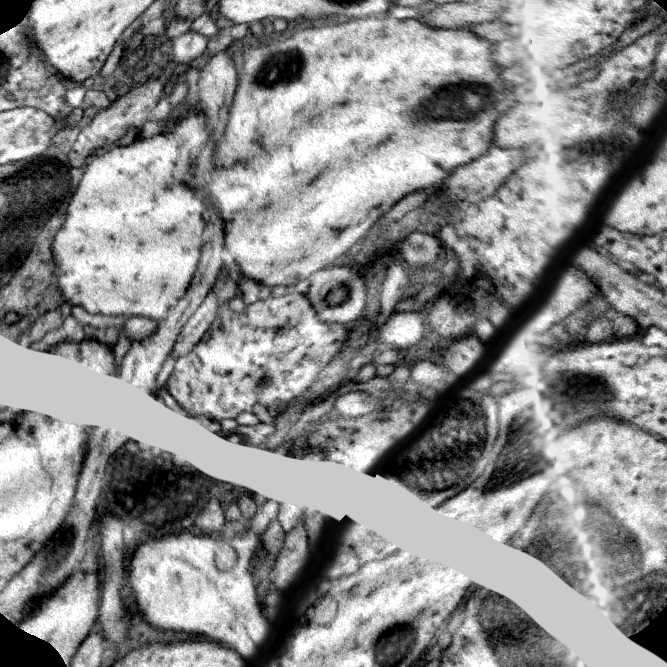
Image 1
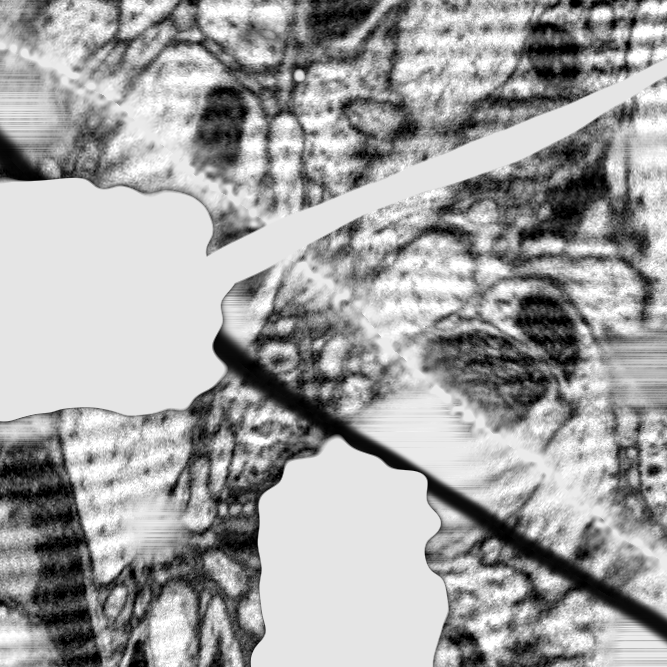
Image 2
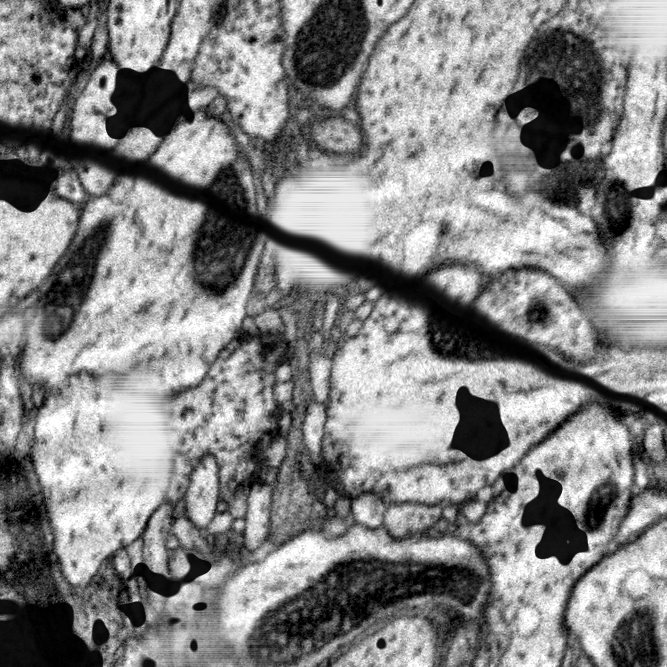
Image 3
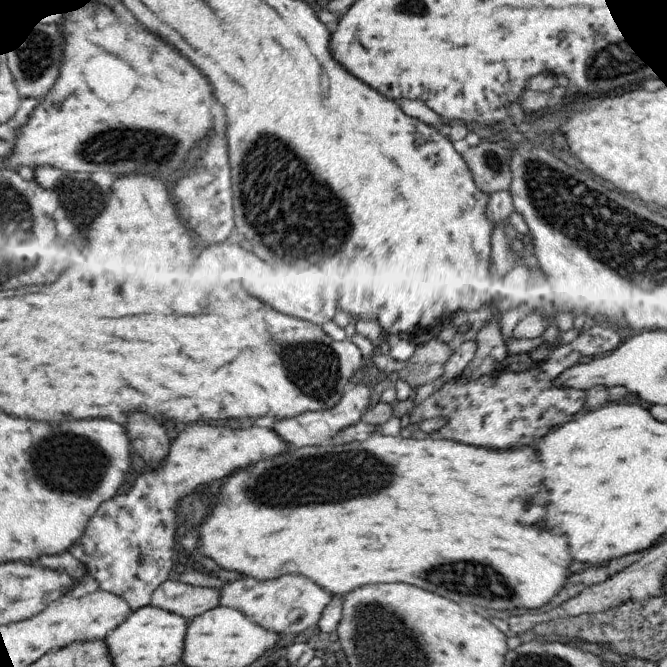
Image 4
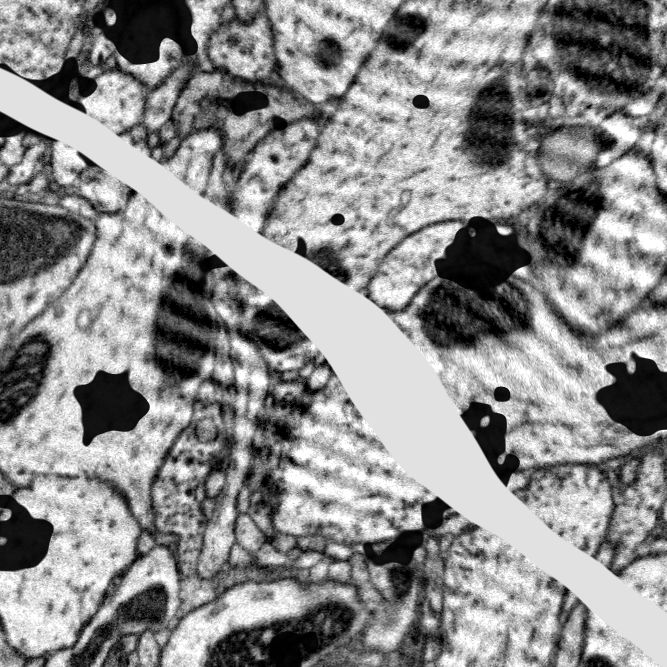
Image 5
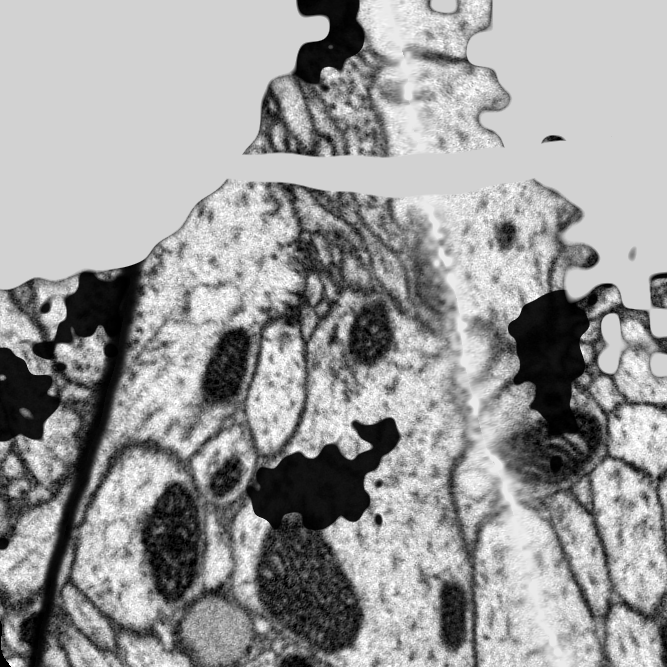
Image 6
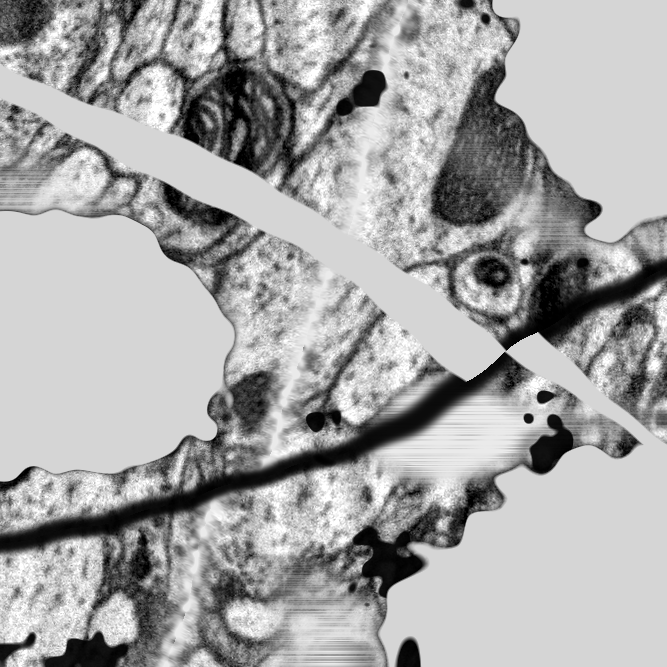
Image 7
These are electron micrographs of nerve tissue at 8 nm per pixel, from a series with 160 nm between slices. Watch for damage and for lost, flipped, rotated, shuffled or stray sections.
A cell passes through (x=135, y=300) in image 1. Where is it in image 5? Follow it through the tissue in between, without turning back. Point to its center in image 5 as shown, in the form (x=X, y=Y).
(x=62, y=542)

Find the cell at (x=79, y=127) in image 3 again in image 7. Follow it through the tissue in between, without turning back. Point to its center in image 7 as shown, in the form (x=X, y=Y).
(x=70, y=188)

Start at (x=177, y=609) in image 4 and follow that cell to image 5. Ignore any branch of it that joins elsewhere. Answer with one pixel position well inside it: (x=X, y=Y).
(x=160, y=104)

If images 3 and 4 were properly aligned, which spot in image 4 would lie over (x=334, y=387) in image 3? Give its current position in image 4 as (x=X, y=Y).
(x=416, y=309)

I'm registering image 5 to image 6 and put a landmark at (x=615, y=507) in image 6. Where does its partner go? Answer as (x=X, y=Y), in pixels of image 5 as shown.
(x=200, y=23)

